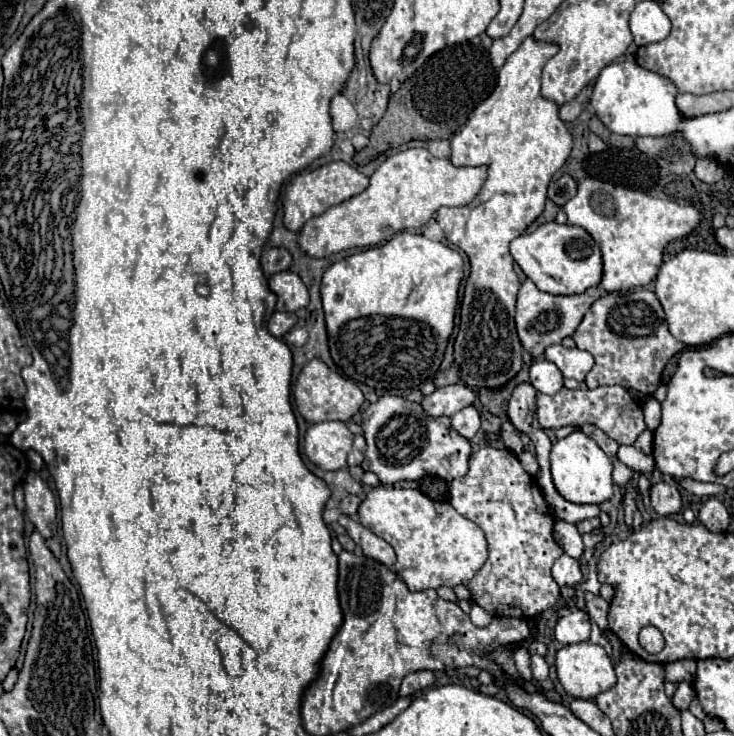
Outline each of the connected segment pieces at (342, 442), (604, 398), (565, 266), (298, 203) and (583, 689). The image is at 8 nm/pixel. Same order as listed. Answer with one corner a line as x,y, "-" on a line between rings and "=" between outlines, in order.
324,421
310,425
304,435
304,455
324,471
346,467
346,455
352,449
352,433
342,421
=
562,387
556,395
536,395
536,417
542,429
560,429
564,425
584,425
592,423
602,429
608,437
612,437
618,445
632,445
636,437
646,429
642,409
630,397
630,393
620,387
596,387
596,389
576,389
570,391
=
556,221
540,225
536,231
516,237
510,253
520,269
540,291
550,295
578,295
602,281
602,253
588,231
574,225
558,225
=
344,161
326,163
314,171
302,171
292,177
292,181
286,185
286,191
284,191
284,199
282,199
284,227
290,231
300,231
310,217
322,215
326,209
362,193
366,187
368,187
368,177
364,177
=
590,641
584,643
574,643
574,645
564,645
556,653
556,673
558,681
562,683
566,695
574,699
594,699
598,693
608,691
616,683
614,667
610,657
600,645
594,645

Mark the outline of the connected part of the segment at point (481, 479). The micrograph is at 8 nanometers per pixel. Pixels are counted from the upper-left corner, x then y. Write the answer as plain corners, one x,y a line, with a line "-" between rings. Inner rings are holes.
482,447
478,453
470,457
470,469
464,477
454,479
449,485
449,502
466,519
476,523
488,541
488,559
482,569
468,583
472,591
472,601
484,607
490,615
512,615
520,619
534,617
544,609
552,607
560,595
556,581
550,575
552,563
562,555
562,549
552,537
554,517
544,501
534,477
524,471
518,457
508,449

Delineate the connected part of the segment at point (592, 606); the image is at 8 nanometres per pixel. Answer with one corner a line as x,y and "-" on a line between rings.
584,593
584,599
586,599
586,611
588,615
596,621
596,625
600,629
608,629
608,601
604,601
600,595
594,595
594,593

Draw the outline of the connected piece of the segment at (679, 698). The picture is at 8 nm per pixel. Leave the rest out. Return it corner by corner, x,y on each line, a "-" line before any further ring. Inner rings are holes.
682,681
682,683
678,683
678,689
676,689
672,701
674,701
674,705
676,705
678,709
688,709
688,705
690,705
690,701
692,701
694,697
696,697
696,691
694,691
692,683

